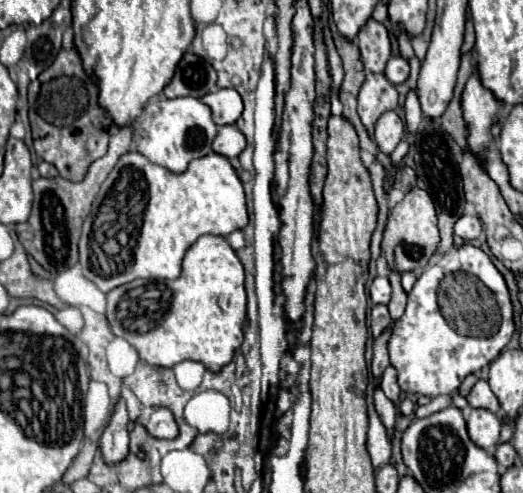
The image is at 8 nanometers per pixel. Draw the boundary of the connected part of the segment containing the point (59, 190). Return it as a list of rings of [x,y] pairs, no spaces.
[[[130,126],[114,130],[112,136],[110,136],[110,146],[108,146],[106,156],[92,162],[86,178],[78,184],[68,182],[60,176],[56,176],[56,178],[38,178],[32,184],[32,190],[34,190],[32,214],[30,214],[28,222],[16,224],[16,234],[18,234],[18,240],[22,242],[24,250],[52,276],[72,268],[78,262],[78,236],[80,236],[82,222],[88,216],[88,210],[92,206],[94,196],[100,190],[100,184],[110,174],[110,170],[118,162],[118,158],[124,152],[128,152],[130,138],[132,138],[132,128]]]

